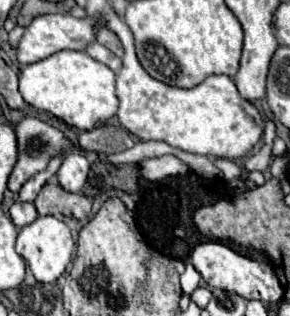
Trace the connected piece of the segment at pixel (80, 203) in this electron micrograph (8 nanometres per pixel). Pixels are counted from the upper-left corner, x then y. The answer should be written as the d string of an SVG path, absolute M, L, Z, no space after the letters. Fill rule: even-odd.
M52 182L42 186L34 204L40 216L60 214L60 216L74 216L76 220L86 218L92 210L92 202L84 194L66 192L60 184L52 184Z

